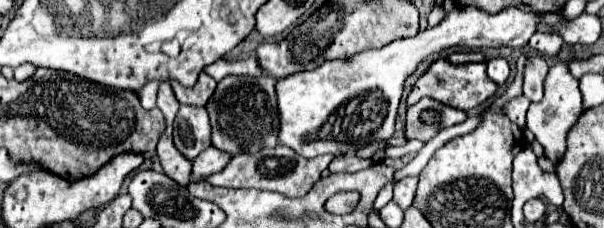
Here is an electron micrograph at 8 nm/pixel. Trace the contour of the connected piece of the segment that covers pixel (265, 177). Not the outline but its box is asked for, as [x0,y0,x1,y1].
[206,146,334,198]

